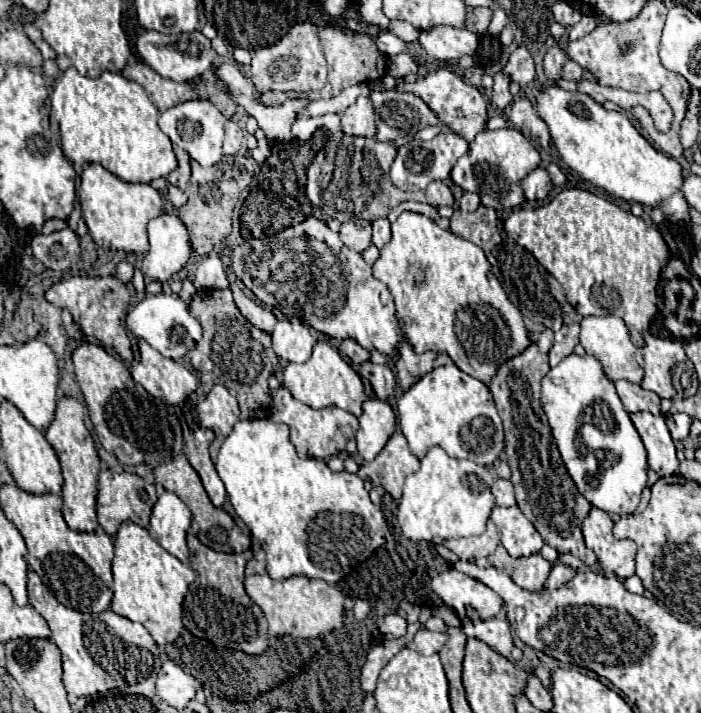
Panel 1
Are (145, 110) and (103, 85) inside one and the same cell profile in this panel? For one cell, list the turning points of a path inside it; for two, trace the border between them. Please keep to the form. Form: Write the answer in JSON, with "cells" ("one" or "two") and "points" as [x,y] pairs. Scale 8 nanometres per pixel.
{"cells":"one","points":[[141,114],[130,108],[107,102]]}

